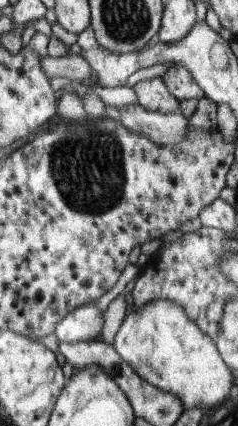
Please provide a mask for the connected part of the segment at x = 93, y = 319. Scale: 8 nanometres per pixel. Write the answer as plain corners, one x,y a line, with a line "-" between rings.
96,303
70,311
56,326
54,335
62,342
92,341
104,326
103,313

